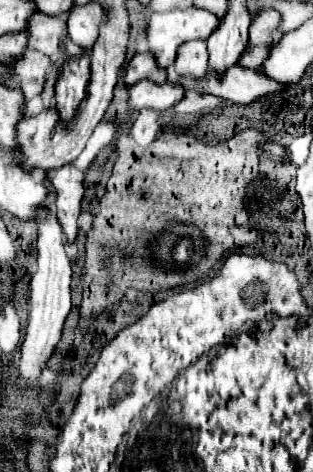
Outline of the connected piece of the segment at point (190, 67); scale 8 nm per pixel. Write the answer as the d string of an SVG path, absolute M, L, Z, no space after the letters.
M194 40L186 42L178 48L178 56L174 62L174 72L178 76L190 74L194 78L202 78L208 70L208 52L206 52L206 42L204 40Z

